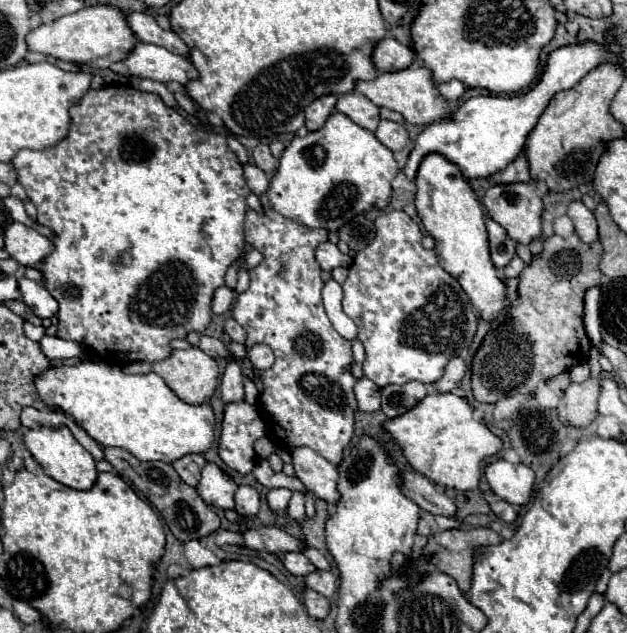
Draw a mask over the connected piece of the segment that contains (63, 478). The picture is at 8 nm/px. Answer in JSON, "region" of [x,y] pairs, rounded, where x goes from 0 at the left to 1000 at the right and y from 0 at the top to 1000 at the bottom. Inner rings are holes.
{"region":[[[77,673],[45,679],[38,686],[38,701],[48,711],[48,717],[54,720],[54,727],[70,739],[70,746],[77,752],[83,752],[86,758],[93,758],[96,765],[112,768],[118,774],[144,774],[153,765],[153,758],[156,758],[153,727],[147,724],[147,717],[137,708],[131,708],[118,695],[112,679],[105,679],[105,676],[86,679],[86,676],[77,676]]]}

